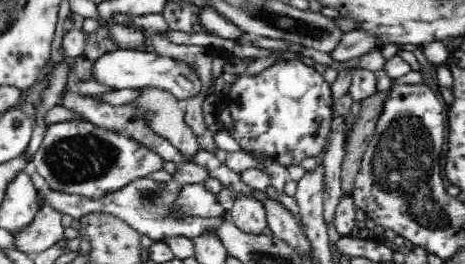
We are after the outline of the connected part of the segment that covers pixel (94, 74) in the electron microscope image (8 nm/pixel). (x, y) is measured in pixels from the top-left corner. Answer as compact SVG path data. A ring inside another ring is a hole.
M114 49L112 52L105 52L100 55L95 61L92 68L90 68L92 72L90 72L89 81L106 88L122 90L146 86L160 87L168 89L182 100L192 98L200 90L201 83L193 71L179 61L162 57L155 52Z

